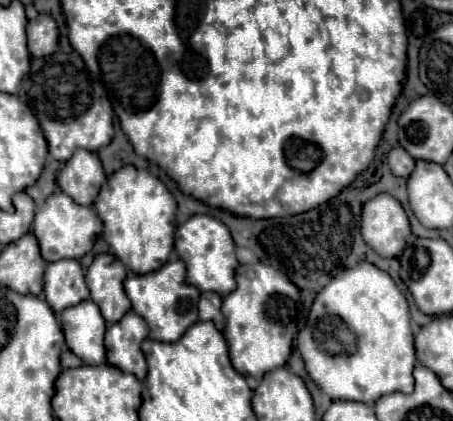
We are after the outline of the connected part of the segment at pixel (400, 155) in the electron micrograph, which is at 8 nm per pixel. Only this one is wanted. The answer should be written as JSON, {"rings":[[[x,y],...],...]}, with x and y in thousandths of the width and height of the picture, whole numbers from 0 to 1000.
{"rings":[[[885,347],[863,352],[863,361],[854,366],[854,385],[859,385],[863,409],[872,418],[885,418],[885,423],[898,423],[907,413],[907,404],[916,399],[916,380]]]}

